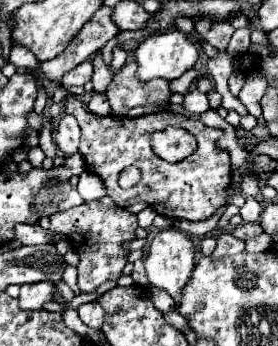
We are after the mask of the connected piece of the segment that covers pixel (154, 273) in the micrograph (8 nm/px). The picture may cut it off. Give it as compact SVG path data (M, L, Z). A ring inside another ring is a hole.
M165 229L153 237L149 253L145 257L147 283L149 283L149 287L159 287L159 289L167 291L175 299L175 311L181 305L181 291L187 285L187 281L191 279L193 267L195 267L195 247L193 247L193 241L185 233L181 233L177 229Z

